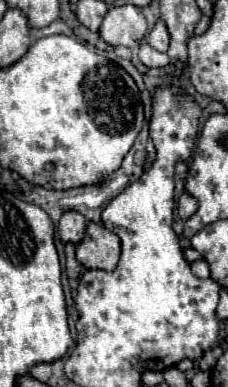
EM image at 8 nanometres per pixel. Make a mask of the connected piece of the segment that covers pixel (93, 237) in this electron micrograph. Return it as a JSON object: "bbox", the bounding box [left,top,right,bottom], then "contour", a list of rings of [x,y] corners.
{"bbox":[77,223,121,271],"contour":[[[89,223],[83,241],[77,245],[77,261],[89,269],[113,271],[121,255],[121,239],[99,223]]]}

